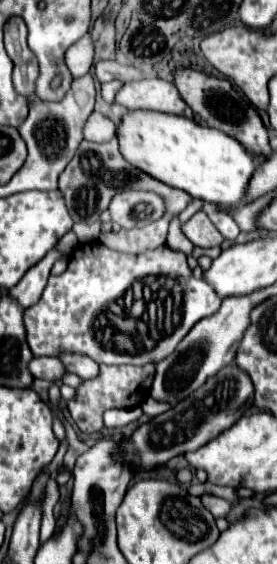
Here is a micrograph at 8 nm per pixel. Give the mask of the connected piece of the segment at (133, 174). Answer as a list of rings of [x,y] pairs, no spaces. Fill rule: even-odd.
[[[116,136],[110,142],[102,142],[102,144],[82,140],[82,144],[76,150],[74,158],[68,162],[68,166],[60,174],[60,192],[66,198],[66,206],[68,206],[68,212],[70,212],[74,222],[94,224],[98,220],[98,214],[108,208],[108,204],[110,204],[110,200],[114,198],[116,192],[132,190],[132,188],[134,190],[156,192],[164,200],[164,206],[166,206],[164,216],[160,220],[156,220],[152,226],[146,226],[144,234],[136,236],[136,242],[132,242],[132,246],[128,246],[128,254],[142,254],[146,250],[156,250],[156,248],[166,244],[166,234],[168,234],[168,226],[170,226],[172,218],[178,216],[192,202],[192,198],[184,190],[172,188],[172,186],[152,178],[150,174],[142,172],[134,164],[130,164],[120,154],[120,146],[118,146],[118,138]]]

